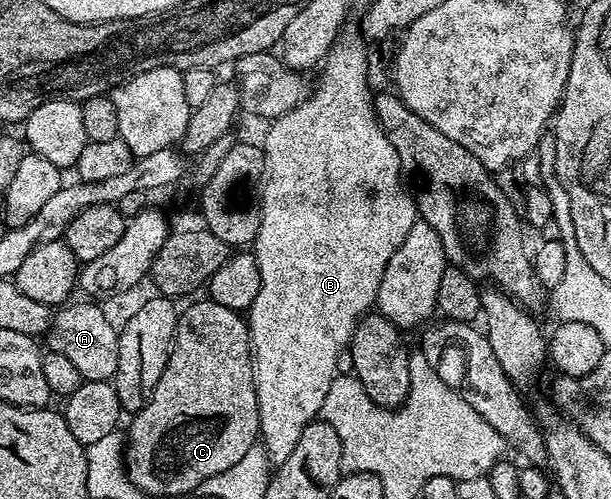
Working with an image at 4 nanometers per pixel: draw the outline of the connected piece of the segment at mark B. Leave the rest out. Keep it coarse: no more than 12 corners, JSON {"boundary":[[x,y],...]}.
{"boundary":[[342,33],[272,119],[249,305],[274,467],[419,221]]}

